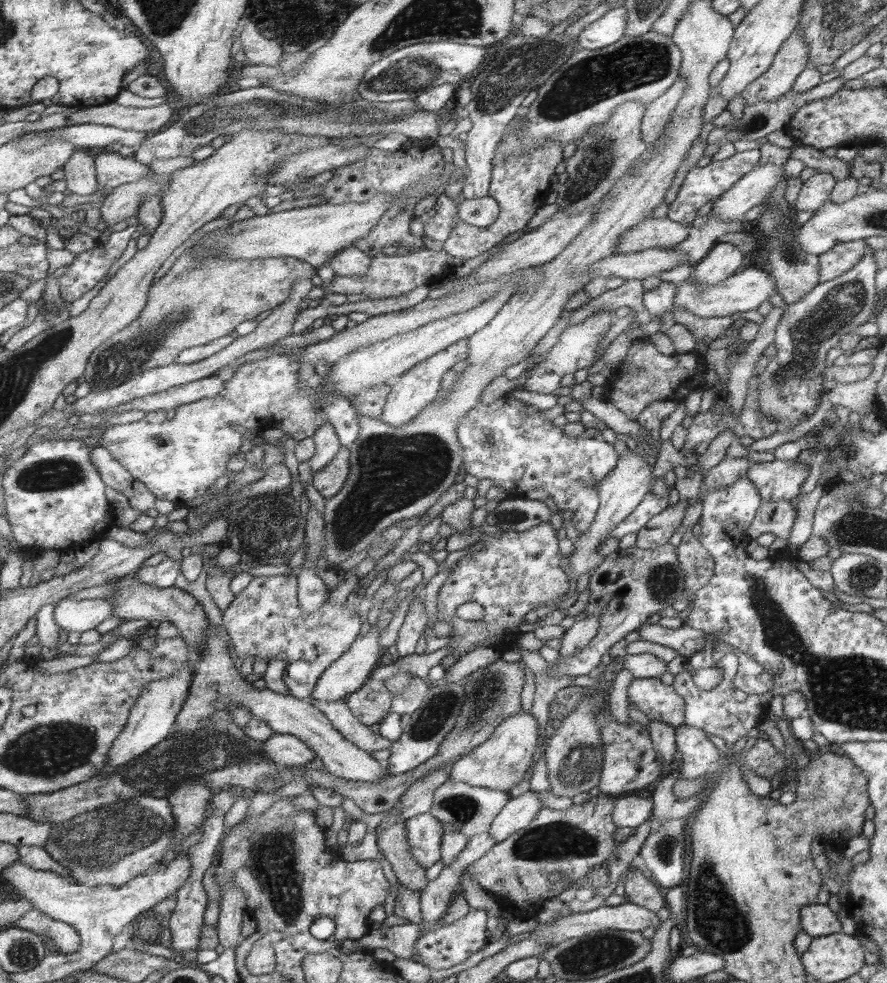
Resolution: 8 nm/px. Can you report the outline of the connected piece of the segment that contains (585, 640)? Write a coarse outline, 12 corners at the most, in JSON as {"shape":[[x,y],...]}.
{"shape":[[586,617],[566,630],[561,658],[586,649],[602,617]]}

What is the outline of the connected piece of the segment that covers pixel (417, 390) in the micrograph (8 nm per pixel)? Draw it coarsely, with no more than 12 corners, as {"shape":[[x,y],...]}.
{"shape":[[468,339],[419,362],[391,386],[380,420],[410,424],[468,358]]}

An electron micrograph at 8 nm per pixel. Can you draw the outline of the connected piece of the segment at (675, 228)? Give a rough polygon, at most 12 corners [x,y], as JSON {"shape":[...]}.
{"shape":[[648,218],[626,232],[616,254],[673,248],[692,223]]}

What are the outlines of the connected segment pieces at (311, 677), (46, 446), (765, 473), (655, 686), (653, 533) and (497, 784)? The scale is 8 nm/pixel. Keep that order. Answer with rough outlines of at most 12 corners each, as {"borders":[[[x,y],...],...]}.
{"borders":[[[258,576],[222,622],[240,661],[287,656],[308,700],[362,629],[326,601],[304,615],[296,576]],[[83,439],[40,441],[3,485],[20,548],[107,538]],[[775,459],[749,465],[762,500],[801,494],[810,465]],[[634,678],[628,701],[676,728],[687,702],[660,678]],[[688,501],[668,505],[637,532],[635,546],[652,550],[682,528]],[[520,711],[451,765],[449,780],[508,792],[539,741]]]}

